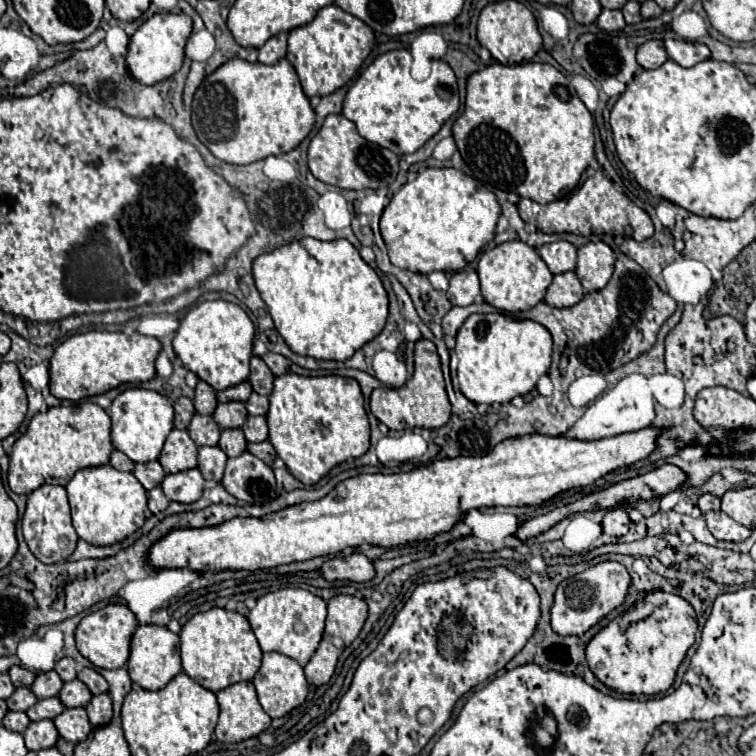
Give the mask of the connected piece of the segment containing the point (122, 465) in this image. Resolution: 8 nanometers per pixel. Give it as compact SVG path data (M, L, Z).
M114 450L110 456L110 466L114 466L116 470L124 470L124 472L132 472L134 470L134 462L120 450Z

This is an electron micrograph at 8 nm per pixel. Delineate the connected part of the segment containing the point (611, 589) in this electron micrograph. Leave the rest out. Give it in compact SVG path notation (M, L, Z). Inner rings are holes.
M600 562L576 576L570 576L558 584L554 604L550 608L550 626L558 634L576 634L582 636L588 628L600 622L608 612L620 606L626 598L626 590L630 586L630 574L618 562Z

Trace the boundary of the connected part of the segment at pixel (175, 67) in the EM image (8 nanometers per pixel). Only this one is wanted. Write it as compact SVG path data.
M158 12L152 18L148 18L130 38L126 64L130 74L140 84L156 84L160 80L166 80L174 72L180 70L184 60L184 44L192 32L192 18L186 14L170 14L170 12Z

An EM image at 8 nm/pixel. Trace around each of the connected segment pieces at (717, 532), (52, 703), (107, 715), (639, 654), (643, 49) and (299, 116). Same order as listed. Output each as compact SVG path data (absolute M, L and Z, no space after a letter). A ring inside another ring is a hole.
M710 510L704 514L708 522L708 530L718 538L718 540L732 540L740 542L750 536L750 528L744 528L736 520L732 520L726 512L722 510Z
M54 696L54 698L44 698L44 700L38 700L32 708L26 710L26 716L30 720L44 720L44 718L56 718L60 712L64 710L64 704Z
M108 694L92 696L90 704L86 706L88 718L94 726L104 726L112 720L112 698Z
M664 590L646 594L646 600L654 604L654 610L648 618L632 622L624 632L620 630L618 622L612 620L586 646L586 660L590 670L600 682L622 694L650 696L668 690L674 682L680 662L696 638L696 612L688 600Z
M650 40L638 48L638 64L642 68L658 68L668 60L668 52L662 40Z
M232 58L224 62L218 70L208 74L198 86L192 100L192 126L198 140L222 162L228 164L252 164L264 160L266 156L280 156L294 150L314 128L314 110L302 92L300 80L292 64L282 58L272 66L260 62L248 62L242 58Z

